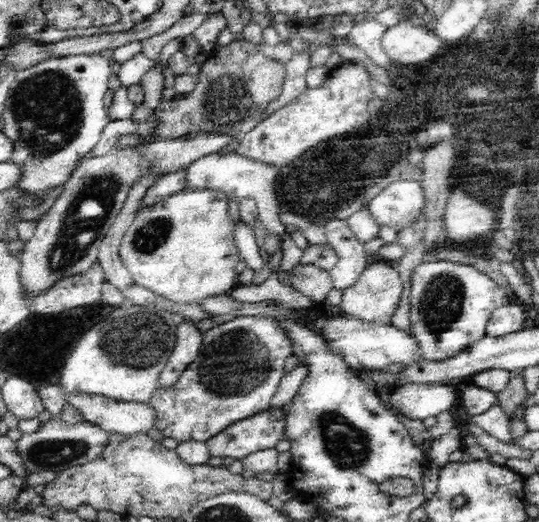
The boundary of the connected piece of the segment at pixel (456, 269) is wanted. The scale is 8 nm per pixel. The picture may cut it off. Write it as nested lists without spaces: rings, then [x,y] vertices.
[[[425,259],[414,268],[409,283],[411,331],[427,361],[447,361],[463,353],[486,336],[487,321],[497,307],[516,301],[488,274],[462,262]]]

